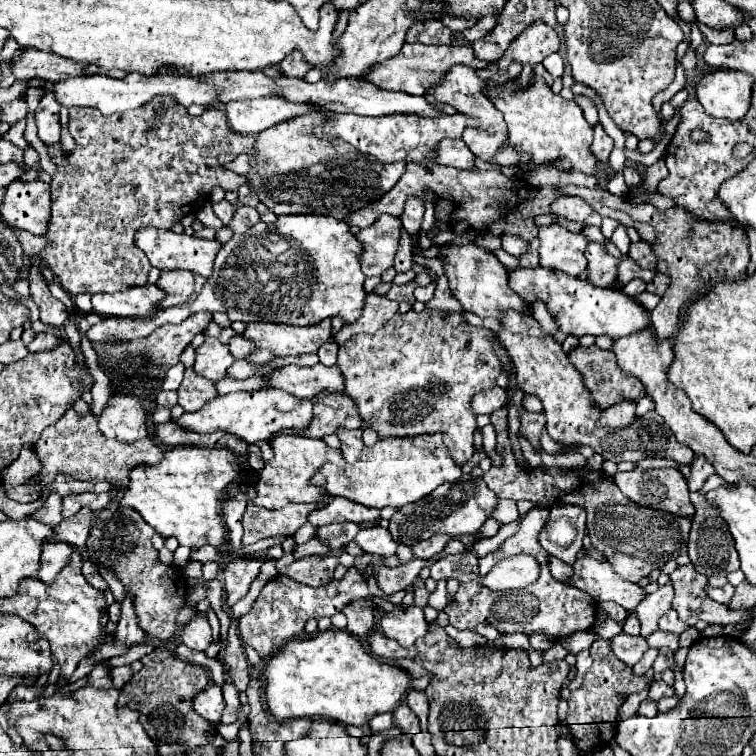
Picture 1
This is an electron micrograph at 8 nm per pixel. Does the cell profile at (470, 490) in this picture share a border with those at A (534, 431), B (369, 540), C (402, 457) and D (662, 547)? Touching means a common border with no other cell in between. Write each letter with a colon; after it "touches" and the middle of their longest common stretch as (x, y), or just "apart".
A: apart
B: touches (392, 536)
C: touches (431, 492)
D: touches (489, 488)

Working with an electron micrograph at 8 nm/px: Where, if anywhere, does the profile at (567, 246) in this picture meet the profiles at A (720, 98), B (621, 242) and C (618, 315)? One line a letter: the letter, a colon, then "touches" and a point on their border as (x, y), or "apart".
A: apart
B: apart
C: touches (558, 271)

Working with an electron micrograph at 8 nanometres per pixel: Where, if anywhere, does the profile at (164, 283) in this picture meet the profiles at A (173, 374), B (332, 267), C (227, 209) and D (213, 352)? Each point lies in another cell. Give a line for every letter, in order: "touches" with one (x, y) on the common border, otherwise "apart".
A: apart
B: touches (174, 306)
C: apart
D: apart

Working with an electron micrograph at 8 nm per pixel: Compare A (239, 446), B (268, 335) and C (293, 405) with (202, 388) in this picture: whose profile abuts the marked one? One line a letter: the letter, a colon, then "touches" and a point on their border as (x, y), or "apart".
A: apart
B: apart
C: touches (203, 407)

